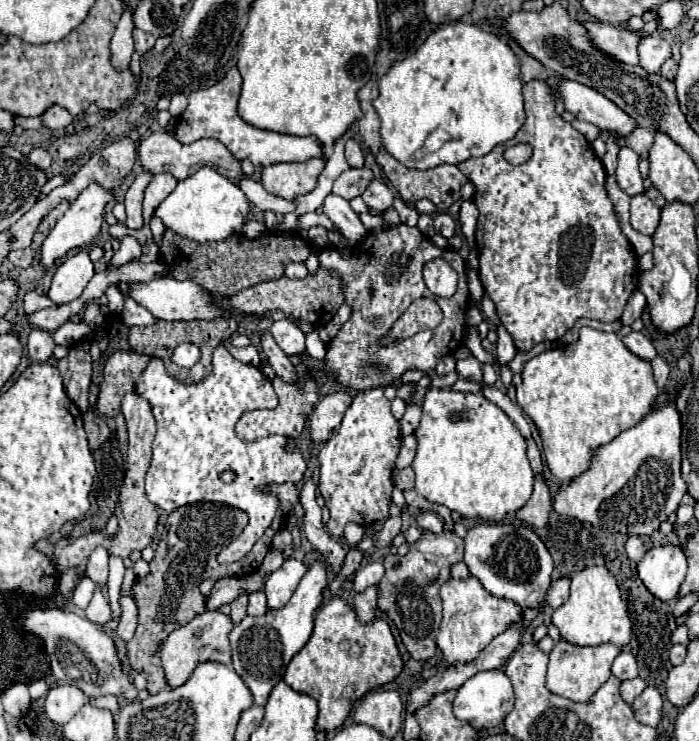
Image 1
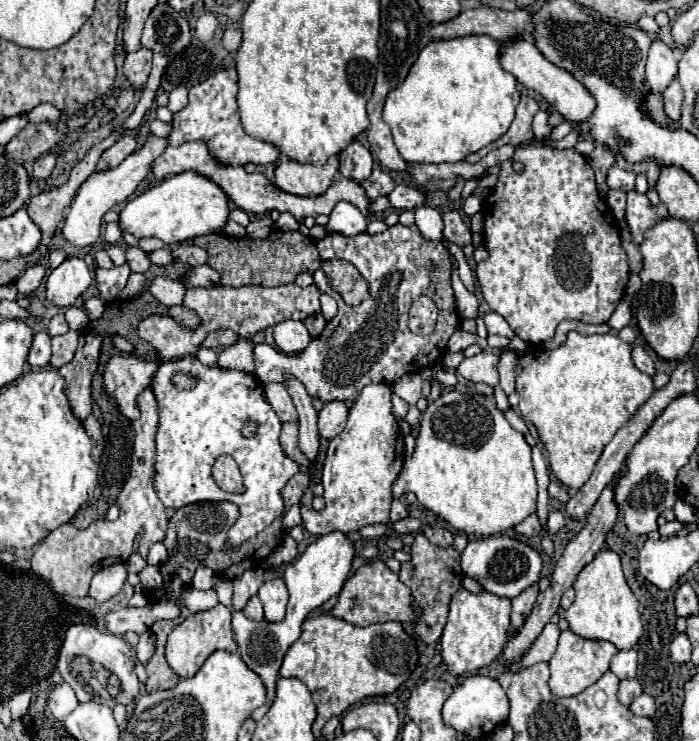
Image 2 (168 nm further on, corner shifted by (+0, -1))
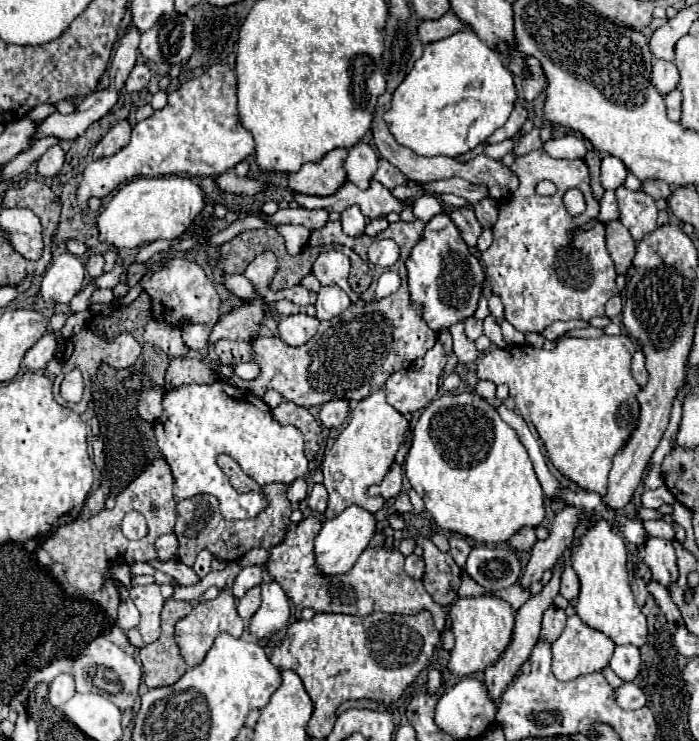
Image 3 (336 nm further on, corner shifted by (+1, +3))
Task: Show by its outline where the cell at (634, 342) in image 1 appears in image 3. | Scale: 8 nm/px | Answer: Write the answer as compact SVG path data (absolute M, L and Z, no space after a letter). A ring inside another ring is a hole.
M636 350L634 356L632 356L632 376L634 376L634 380L638 382L640 388L646 386L648 372L646 372L646 366L644 366L644 354L640 350Z

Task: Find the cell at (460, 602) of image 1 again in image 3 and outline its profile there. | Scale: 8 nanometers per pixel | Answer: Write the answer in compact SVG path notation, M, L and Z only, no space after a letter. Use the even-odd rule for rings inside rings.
M496 596L458 598L450 610L450 620L452 620L452 632L456 636L456 644L450 652L452 658L448 670L456 676L470 676L474 672L482 672L488 666L496 664L512 640L514 610L508 602Z

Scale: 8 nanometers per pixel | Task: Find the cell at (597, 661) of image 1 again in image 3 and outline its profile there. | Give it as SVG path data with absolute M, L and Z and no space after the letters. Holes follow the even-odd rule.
M570 616L566 620L566 628L564 632L558 636L558 640L552 644L552 672L556 674L558 680L574 680L578 676L584 674L592 674L592 672L600 672L604 666L608 666L608 660L614 652L616 644L602 632L586 626L578 616Z

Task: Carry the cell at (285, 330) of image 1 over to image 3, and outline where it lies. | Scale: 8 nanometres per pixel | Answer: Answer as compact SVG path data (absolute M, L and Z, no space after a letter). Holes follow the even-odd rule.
M304 312L292 314L292 316L284 316L278 324L278 332L280 338L290 344L290 346L302 346L306 344L318 330L320 320L314 316L308 316Z

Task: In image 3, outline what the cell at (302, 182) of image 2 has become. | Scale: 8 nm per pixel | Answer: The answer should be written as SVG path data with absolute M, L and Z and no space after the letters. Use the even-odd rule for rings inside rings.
M336 148L328 152L320 164L304 164L298 172L288 174L288 186L298 194L332 196L344 182L344 160L348 150Z

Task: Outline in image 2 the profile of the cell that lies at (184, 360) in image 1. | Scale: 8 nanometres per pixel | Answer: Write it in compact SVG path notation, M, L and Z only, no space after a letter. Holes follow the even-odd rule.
M193 354L183 356L183 358L172 362L170 365L163 362L159 370L153 374L151 380L151 390L157 398L159 404L159 430L157 430L157 456L155 456L155 476L153 476L153 488L163 502L165 508L181 508L193 502L203 502L203 500L227 500L239 506L239 520L235 526L227 532L227 548L237 550L243 542L249 538L257 536L261 530L265 530L275 518L283 514L283 498L281 498L281 488L287 484L289 478L293 478L299 472L299 464L289 460L281 446L279 446L279 432L281 432L281 422L273 410L273 406L267 402L265 392L263 392L263 382L259 378L253 378L253 374L241 372L241 370L225 370L221 366L205 366L201 364ZM181 372L188 376L199 378L197 386L191 392L179 392L171 384L171 374ZM253 418L257 420L257 436L255 438L243 438L241 436L241 424L243 420ZM231 454L233 460L241 466L243 474L243 484L245 492L241 494L229 494L223 492L211 478L211 468L213 462L223 456Z

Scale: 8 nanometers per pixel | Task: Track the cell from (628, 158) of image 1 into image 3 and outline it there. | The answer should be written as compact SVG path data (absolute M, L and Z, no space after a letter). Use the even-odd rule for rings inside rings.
M604 156L602 158L600 182L602 182L604 190L616 190L618 186L624 184L626 176L628 176L628 170L618 158L614 158L614 156Z

